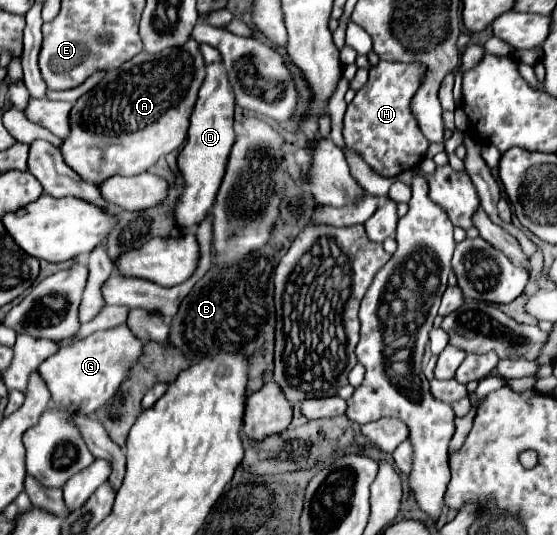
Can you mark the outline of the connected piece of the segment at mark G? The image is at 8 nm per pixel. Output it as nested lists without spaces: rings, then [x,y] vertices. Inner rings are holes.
[[[119,324],[115,328],[97,330],[69,348],[59,348],[57,354],[39,366],[39,372],[51,390],[53,404],[69,400],[81,414],[89,416],[97,408],[111,402],[141,354],[143,342],[131,334],[127,324]]]

